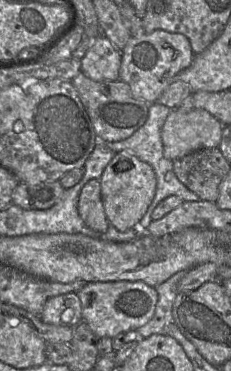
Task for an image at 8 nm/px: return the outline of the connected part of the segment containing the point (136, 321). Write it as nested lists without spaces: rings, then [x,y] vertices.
[[[88,282],[76,293],[82,306],[82,322],[86,323],[98,338],[114,338],[120,333],[134,333],[145,325],[154,315],[158,293],[155,287],[144,282]]]

